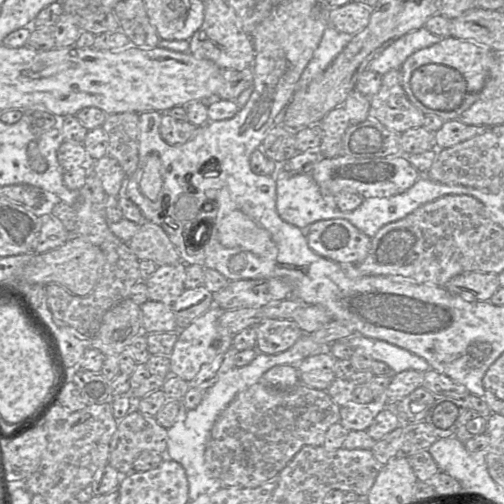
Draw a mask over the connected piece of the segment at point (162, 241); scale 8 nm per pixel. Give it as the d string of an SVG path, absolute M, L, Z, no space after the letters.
M151 222L140 225L127 244L139 261L149 260L158 267L181 262L180 254L167 233Z

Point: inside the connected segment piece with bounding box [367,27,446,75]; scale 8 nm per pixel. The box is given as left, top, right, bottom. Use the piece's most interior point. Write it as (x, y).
(392, 57)

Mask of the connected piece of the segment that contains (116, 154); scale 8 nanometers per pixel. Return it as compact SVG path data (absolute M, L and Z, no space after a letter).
M135 112L108 114L101 128L108 135L108 156L115 159L130 177L139 164L139 114Z

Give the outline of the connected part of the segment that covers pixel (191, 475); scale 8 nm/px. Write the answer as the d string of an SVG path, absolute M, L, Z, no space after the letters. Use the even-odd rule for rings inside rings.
M303 334L288 350L279 354L258 353L253 361L242 367L234 367L224 373L219 380L204 391L201 403L167 429L166 458L179 463L186 472L190 501L197 500L201 496L209 496L219 491L223 486L222 481L212 474L205 462L205 451L210 439L211 431L215 422L224 409L244 389L262 380L262 376L272 367L277 365L298 365L305 358L318 355L323 351L330 352L331 345L318 345L309 334Z

